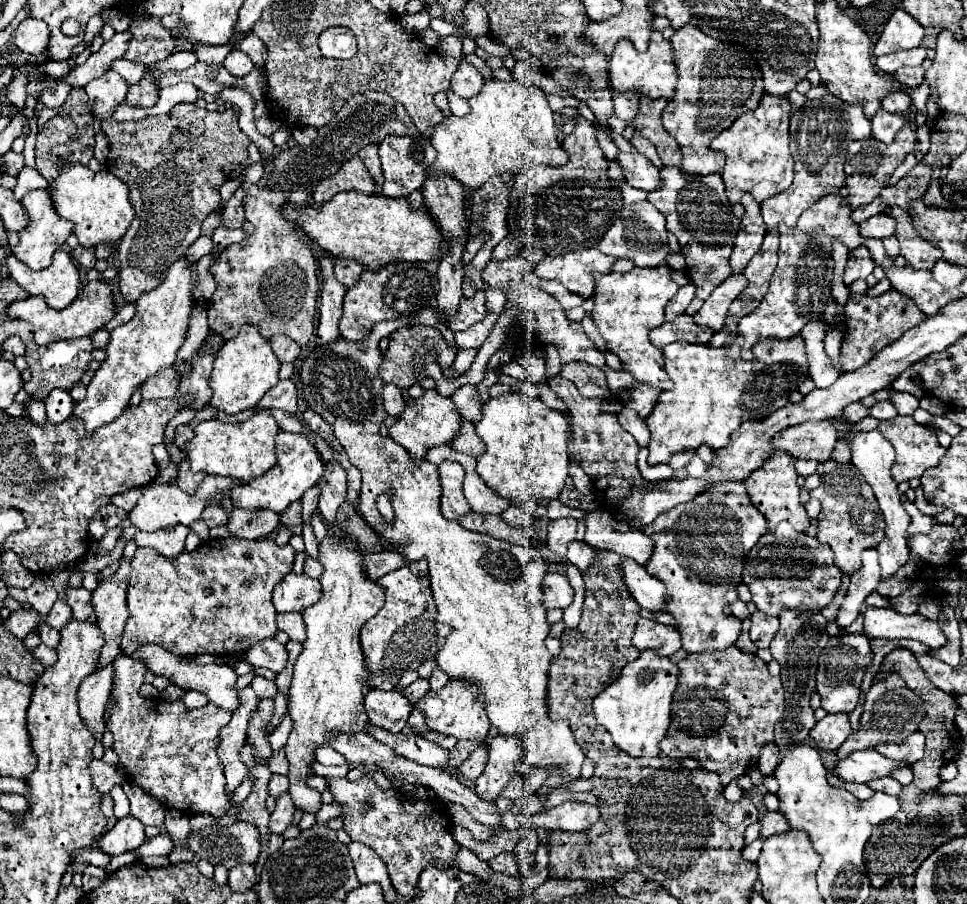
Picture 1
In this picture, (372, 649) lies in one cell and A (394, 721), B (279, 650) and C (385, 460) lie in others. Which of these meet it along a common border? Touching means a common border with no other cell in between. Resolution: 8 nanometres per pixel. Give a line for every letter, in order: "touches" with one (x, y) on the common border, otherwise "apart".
A: touches (383, 689)
B: apart
C: touches (441, 624)

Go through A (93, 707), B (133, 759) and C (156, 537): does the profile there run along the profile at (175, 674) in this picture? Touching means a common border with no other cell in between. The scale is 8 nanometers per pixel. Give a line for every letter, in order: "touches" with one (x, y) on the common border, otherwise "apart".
A: apart
B: touches (220, 707)
C: apart

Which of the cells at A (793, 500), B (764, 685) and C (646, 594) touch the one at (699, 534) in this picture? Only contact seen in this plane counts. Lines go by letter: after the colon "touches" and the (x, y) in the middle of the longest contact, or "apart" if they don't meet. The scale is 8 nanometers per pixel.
A: touches (755, 505)
B: touches (711, 649)
C: touches (661, 582)

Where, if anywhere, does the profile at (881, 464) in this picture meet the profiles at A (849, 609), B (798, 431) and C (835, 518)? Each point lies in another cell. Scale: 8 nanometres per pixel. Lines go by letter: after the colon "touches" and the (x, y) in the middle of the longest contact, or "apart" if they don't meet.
A: touches (879, 563)
B: touches (838, 429)
C: touches (874, 497)

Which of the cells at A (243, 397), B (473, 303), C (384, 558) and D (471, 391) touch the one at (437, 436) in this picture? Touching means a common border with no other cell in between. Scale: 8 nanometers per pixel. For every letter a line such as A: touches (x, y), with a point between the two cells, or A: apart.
A: apart
B: apart
C: apart
D: touches (456, 408)

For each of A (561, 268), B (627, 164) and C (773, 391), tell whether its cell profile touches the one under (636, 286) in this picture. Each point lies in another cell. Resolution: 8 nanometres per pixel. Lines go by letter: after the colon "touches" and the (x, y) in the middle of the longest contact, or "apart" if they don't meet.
A: touches (595, 281)
B: apart
C: touches (666, 372)

